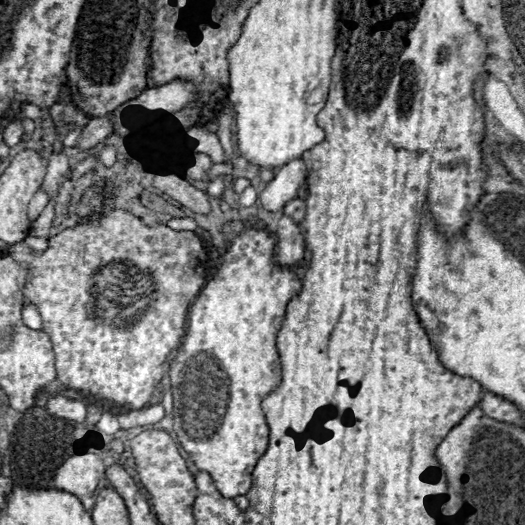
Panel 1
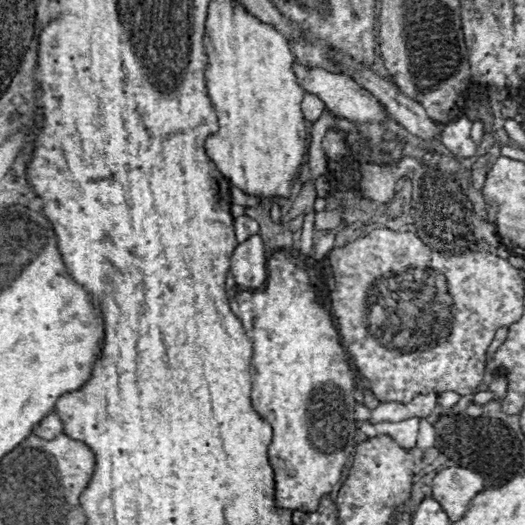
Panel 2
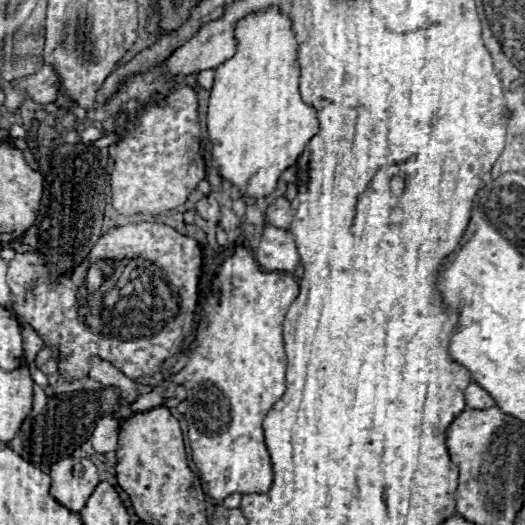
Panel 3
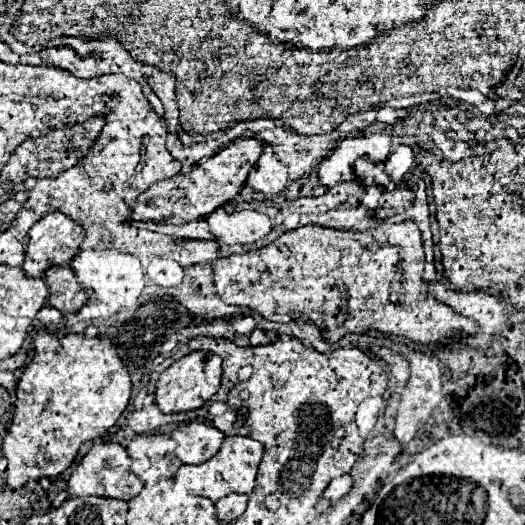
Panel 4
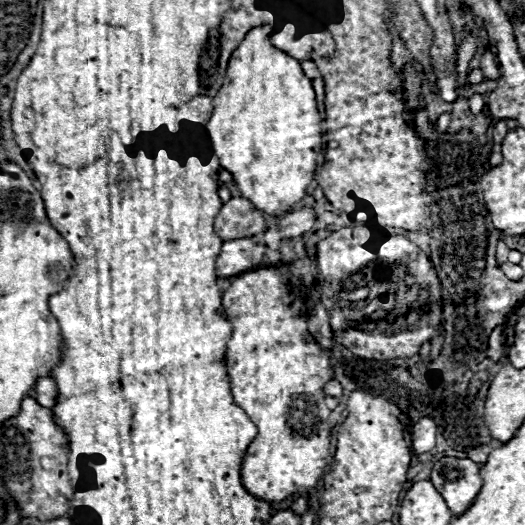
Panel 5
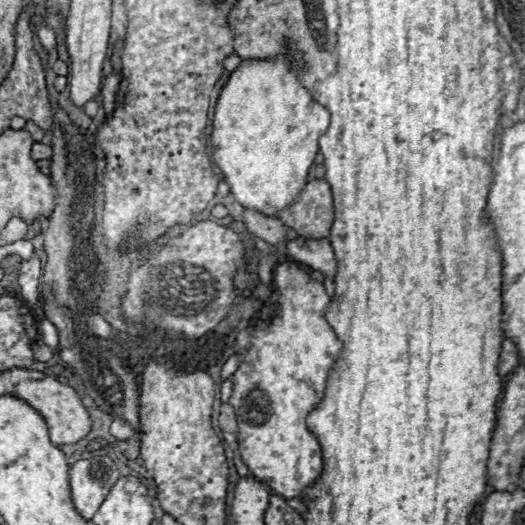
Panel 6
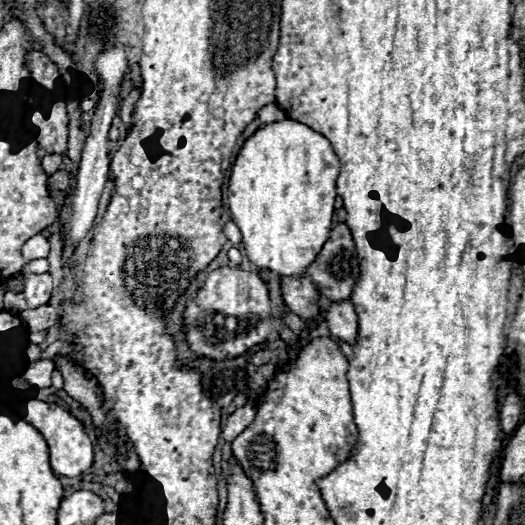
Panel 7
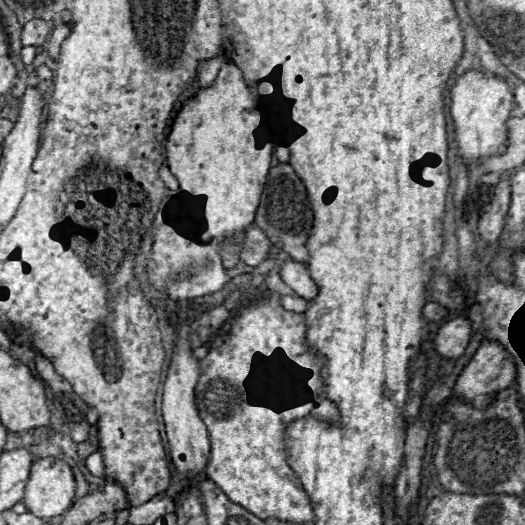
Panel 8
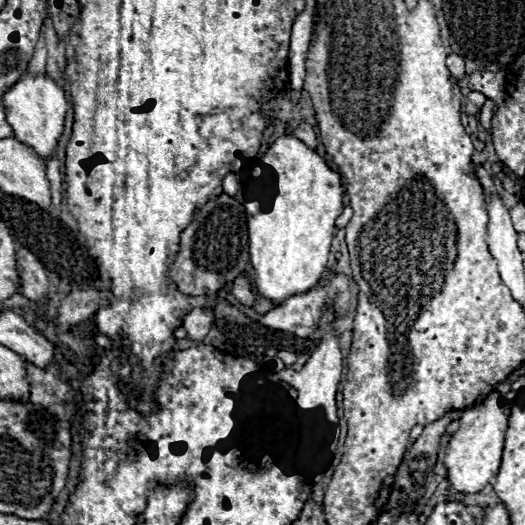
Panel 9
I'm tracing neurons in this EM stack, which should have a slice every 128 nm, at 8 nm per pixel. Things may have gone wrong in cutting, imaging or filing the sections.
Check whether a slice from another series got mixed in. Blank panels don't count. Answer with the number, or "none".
4

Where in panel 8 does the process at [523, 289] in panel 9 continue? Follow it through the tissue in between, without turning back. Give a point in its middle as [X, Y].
[20, 149]

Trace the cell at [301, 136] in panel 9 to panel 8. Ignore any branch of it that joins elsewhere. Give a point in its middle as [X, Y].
[206, 78]

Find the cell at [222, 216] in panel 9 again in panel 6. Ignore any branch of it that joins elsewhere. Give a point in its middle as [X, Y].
[312, 217]

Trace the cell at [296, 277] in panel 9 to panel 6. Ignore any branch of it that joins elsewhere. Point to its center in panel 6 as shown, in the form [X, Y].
[265, 132]

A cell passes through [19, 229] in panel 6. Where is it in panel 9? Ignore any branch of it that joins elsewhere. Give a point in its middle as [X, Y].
[521, 218]

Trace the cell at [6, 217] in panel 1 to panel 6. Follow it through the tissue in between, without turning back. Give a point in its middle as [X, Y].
[3, 181]

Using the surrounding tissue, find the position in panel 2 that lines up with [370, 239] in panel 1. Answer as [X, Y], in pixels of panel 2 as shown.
[165, 252]

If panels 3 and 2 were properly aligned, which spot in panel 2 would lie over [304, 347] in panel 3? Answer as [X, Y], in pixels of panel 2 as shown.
[224, 369]

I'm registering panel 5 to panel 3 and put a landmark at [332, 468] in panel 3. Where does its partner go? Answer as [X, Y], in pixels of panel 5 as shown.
[192, 468]

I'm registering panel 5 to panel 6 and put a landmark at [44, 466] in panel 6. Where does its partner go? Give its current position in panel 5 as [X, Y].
[508, 466]

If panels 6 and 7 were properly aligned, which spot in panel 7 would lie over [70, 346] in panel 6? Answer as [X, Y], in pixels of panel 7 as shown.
[74, 377]

